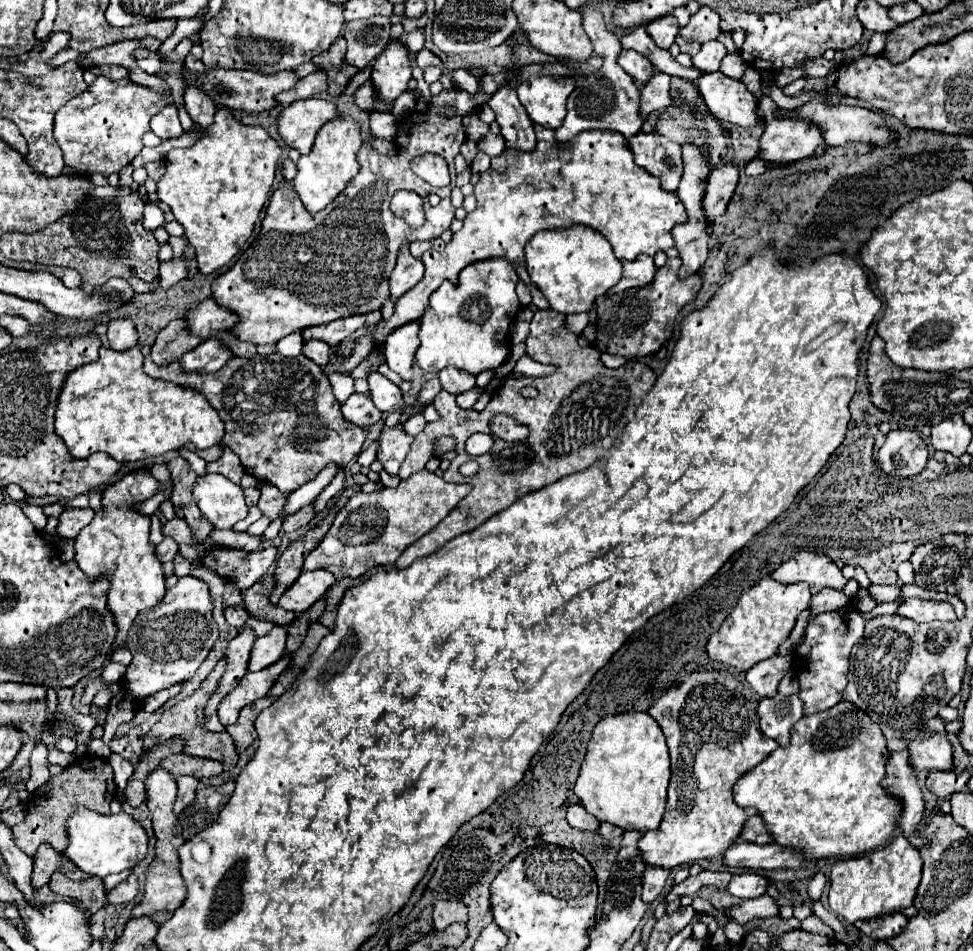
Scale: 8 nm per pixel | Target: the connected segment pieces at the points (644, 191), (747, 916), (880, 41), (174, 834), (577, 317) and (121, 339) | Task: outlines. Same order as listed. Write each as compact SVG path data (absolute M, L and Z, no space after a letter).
M538 124L536 128L536 136L538 136L538 146L534 152L516 152L516 150L504 150L500 156L492 158L492 164L486 172L480 174L478 184L474 186L474 196L476 196L476 210L468 212L468 216L464 218L464 226L460 232L452 234L452 240L446 244L444 252L436 252L436 250L428 250L422 256L424 262L424 278L404 296L400 296L394 304L394 314L388 320L380 320L376 322L376 326L370 328L360 328L358 332L354 332L350 338L342 340L336 346L336 356L348 358L354 350L356 340L370 336L374 346L384 346L388 334L392 334L396 328L416 322L422 318L426 306L428 306L428 298L434 290L438 290L438 286L444 280L450 280L452 284L456 284L458 274L464 266L478 262L478 260L486 260L486 258L494 258L494 256L502 256L510 262L522 260L524 256L524 244L534 236L534 232L540 230L558 230L558 228L570 228L576 224L588 226L598 230L614 248L614 254L618 260L636 260L640 254L646 256L654 256L658 250L668 250L672 248L672 228L676 224L682 224L686 220L686 208L684 204L680 204L680 198L674 192L668 192L662 188L660 180L656 180L656 176L650 176L648 172L644 172L644 168L636 166L632 160L632 152L628 150L626 138L616 136L616 132L582 132L580 136L575 136L568 144L556 144L554 140L554 132L548 132L546 128L540 128Z
M765 894L756 899L744 900L741 904L730 907L725 911L725 915L728 919L732 919L732 914L735 914L736 922L744 926L756 918L777 916L778 912L774 899Z
M880 32L872 34L870 44L868 44L868 48L866 48L866 54L868 54L868 56L876 56L876 54L880 54L882 48L884 48L884 38L886 38L886 34L880 34Z
M156 768L152 774L148 774L144 784L146 784L146 806L150 810L152 830L156 836L156 856L154 856L154 862L146 868L144 896L142 896L142 902L134 906L132 918L148 916L156 924L164 924L174 914L174 910L184 902L184 896L186 896L186 888L178 870L178 856L176 856L180 844L184 844L184 838L178 834L178 828L174 826L174 812L172 812L172 806L176 800L176 780L172 780L168 772L162 772L162 768Z
M586 312L574 314L566 318L566 326L572 334L582 334L582 330L590 323L589 315Z
M116 318L108 322L108 332L106 332L108 344L112 350L128 350L134 346L140 346L143 355L149 355L151 347L141 345L136 336L136 328L134 322L128 318Z

